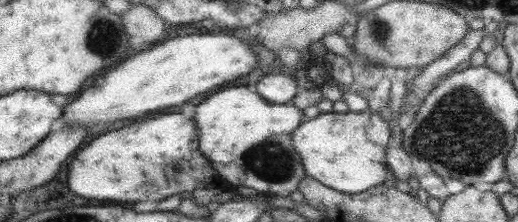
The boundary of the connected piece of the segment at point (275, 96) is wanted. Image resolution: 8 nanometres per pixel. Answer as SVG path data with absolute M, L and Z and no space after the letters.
M283 71L259 79L252 88L267 102L276 104L290 103L299 89L297 82L289 76L289 73Z

